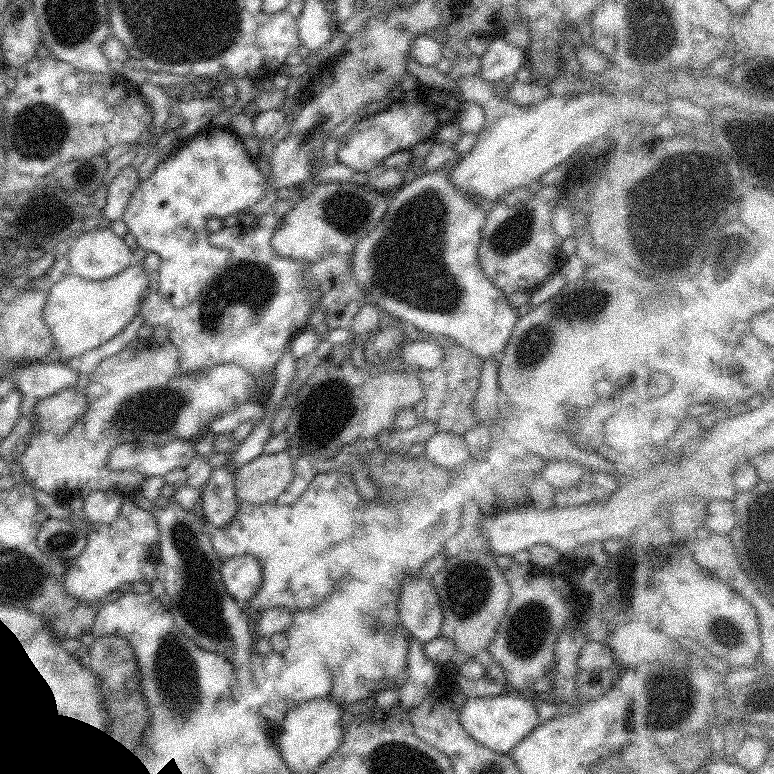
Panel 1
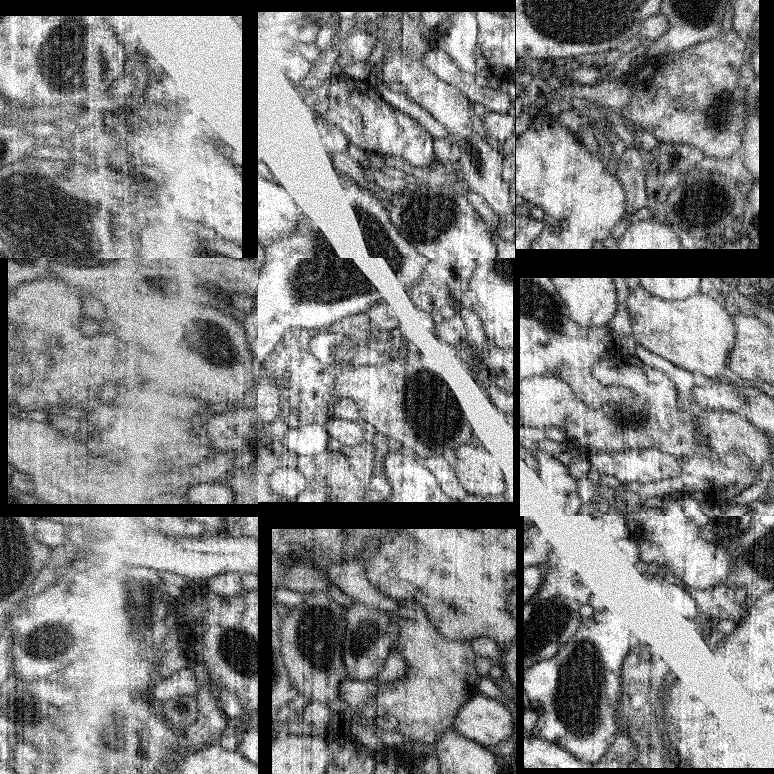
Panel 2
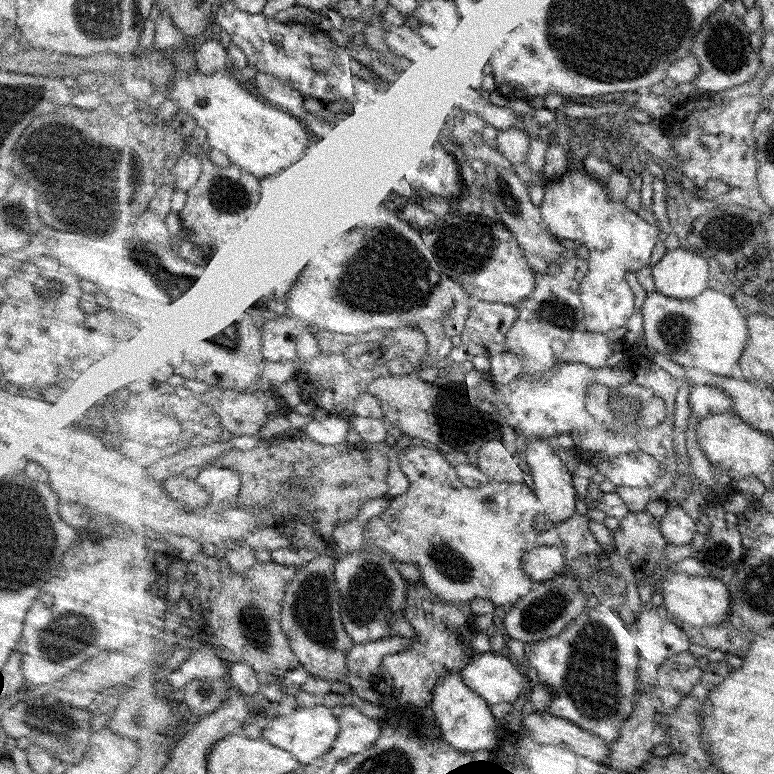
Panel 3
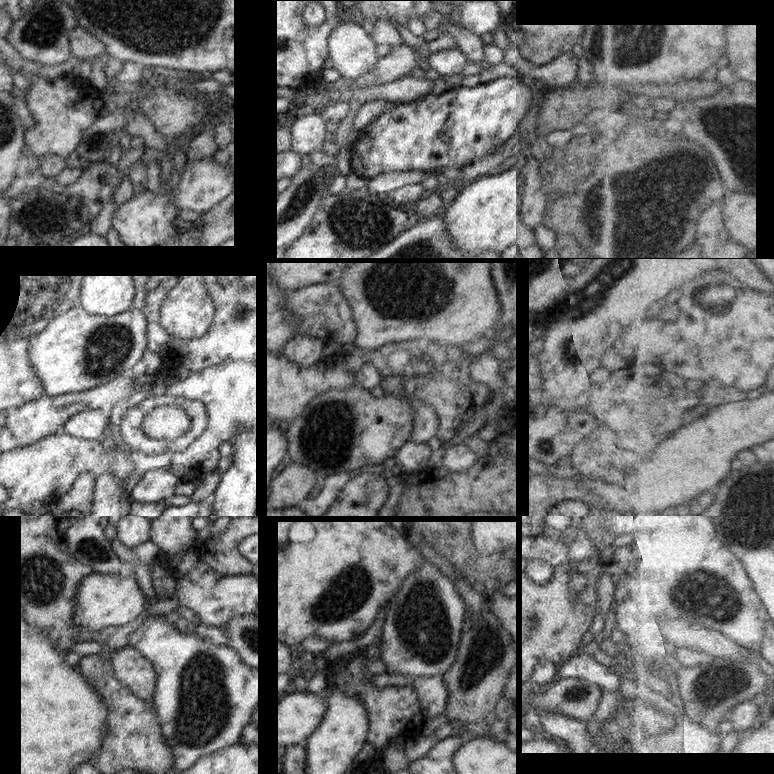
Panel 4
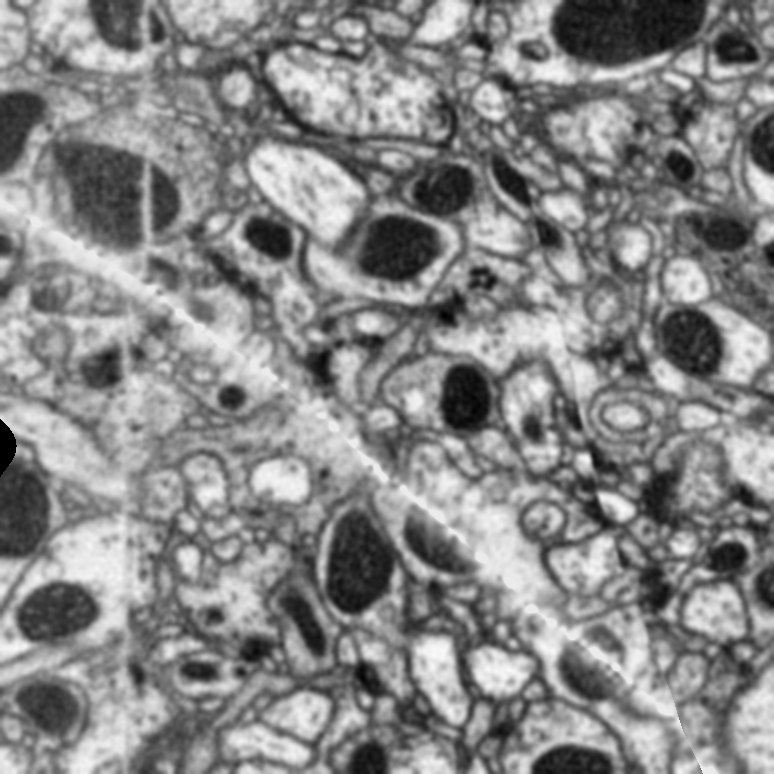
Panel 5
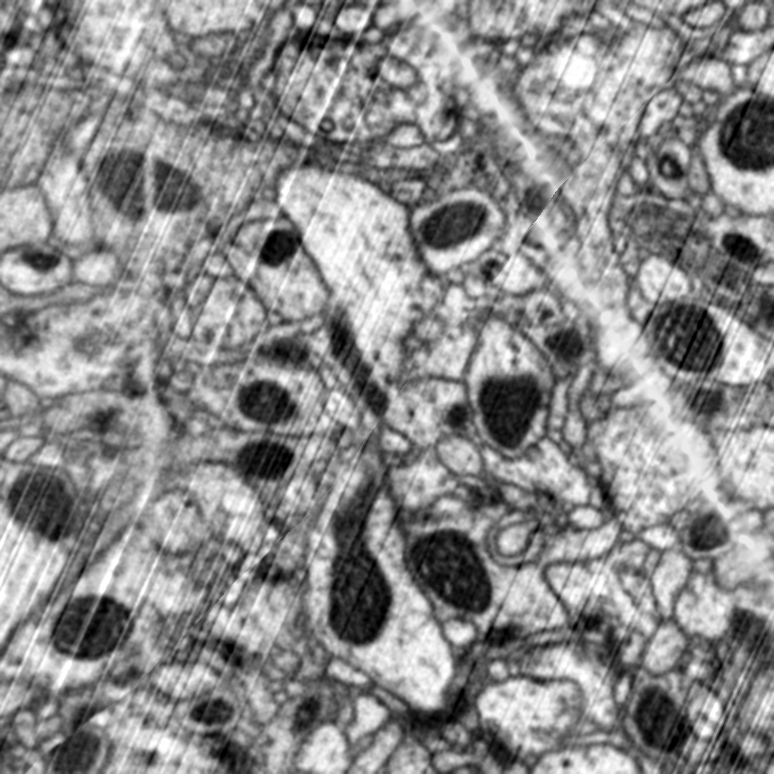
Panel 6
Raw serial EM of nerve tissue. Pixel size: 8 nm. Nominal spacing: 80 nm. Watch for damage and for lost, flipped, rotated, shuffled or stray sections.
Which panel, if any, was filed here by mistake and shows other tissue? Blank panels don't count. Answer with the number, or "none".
none

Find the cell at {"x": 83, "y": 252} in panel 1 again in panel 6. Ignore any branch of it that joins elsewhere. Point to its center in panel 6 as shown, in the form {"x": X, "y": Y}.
{"x": 659, "y": 282}

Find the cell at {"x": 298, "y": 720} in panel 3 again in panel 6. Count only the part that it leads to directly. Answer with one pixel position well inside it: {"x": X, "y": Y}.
{"x": 325, "y": 754}

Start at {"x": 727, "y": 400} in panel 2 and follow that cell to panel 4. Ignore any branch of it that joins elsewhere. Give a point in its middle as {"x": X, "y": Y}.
{"x": 94, "y": 426}

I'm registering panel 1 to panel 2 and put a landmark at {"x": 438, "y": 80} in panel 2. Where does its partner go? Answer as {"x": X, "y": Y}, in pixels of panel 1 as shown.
{"x": 337, "y": 79}

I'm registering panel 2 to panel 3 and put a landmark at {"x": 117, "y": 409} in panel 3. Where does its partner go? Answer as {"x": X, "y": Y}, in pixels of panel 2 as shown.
{"x": 103, "y": 412}

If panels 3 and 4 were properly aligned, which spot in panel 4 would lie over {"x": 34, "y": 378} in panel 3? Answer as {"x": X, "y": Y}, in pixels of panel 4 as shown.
{"x": 733, "y": 382}

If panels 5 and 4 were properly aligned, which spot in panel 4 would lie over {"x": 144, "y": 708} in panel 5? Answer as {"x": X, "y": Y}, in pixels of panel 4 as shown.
{"x": 621, "y": 734}

